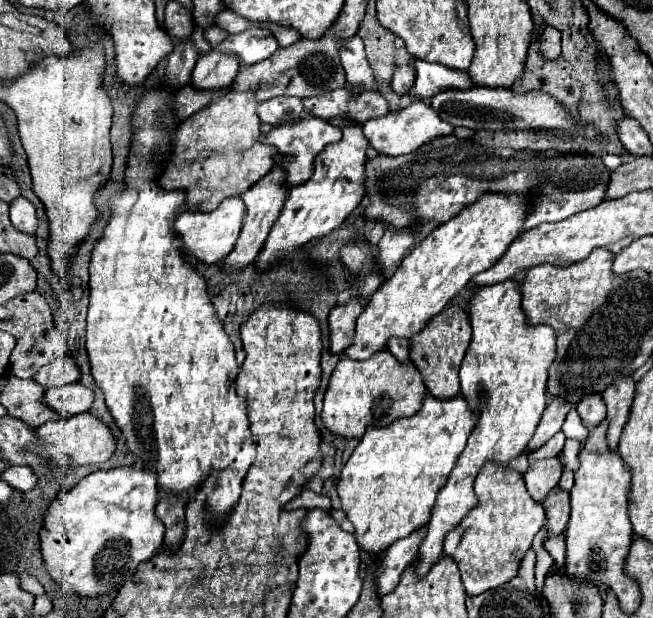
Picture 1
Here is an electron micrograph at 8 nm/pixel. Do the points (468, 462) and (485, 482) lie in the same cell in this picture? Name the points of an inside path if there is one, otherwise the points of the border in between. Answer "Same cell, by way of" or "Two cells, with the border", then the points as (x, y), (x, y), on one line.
Two cells, with the border (443, 550), (445, 537), (448, 535), (448, 532), (453, 530), (478, 503), (473, 485), (482, 466), (487, 461), (495, 462), (500, 466), (508, 465)

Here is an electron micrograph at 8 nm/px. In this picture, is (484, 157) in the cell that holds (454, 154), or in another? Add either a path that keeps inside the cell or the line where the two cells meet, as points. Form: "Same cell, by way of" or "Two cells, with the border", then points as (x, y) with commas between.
Same cell, by way of (469, 156)

